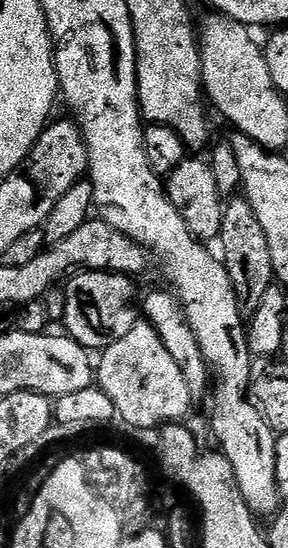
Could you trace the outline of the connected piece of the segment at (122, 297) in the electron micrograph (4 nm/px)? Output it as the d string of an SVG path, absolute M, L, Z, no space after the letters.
M77 271L63 285L65 294L63 331L89 350L103 350L118 342L118 338L130 334L132 327L138 323L137 309L136 312L132 309L132 284L133 281L129 277L118 272Z

